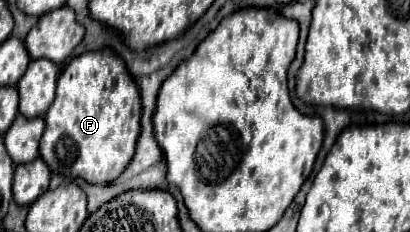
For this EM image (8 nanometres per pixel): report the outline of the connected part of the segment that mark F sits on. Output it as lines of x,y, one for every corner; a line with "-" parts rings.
110,49
86,51
74,57
62,71
56,87
56,99
46,113
46,133
42,135
40,157
46,165
64,177
82,177
88,183
106,185
120,177
136,153
136,141
140,137
140,95
134,77
128,73
124,61

